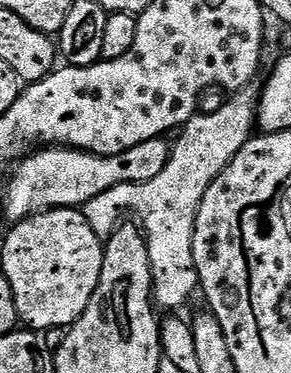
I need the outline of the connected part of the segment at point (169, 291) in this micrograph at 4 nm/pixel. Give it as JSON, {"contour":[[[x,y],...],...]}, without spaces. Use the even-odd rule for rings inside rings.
{"contour":[[[250,90],[235,92],[229,97],[230,104],[218,108],[215,112],[203,111],[195,114],[187,124],[182,125],[180,135],[182,137],[173,141],[170,149],[170,164],[160,170],[157,178],[152,182],[143,184],[121,184],[112,186],[112,190],[104,190],[104,194],[96,194],[87,204],[83,204],[81,212],[92,226],[96,235],[109,238],[115,228],[123,223],[125,212],[131,212],[133,219],[140,225],[148,246],[148,258],[150,259],[150,279],[152,281],[152,300],[159,309],[167,308],[170,314],[177,313],[190,299],[194,292],[199,291],[198,271],[194,269],[194,231],[196,230],[196,214],[200,210],[200,202],[204,202],[204,194],[208,194],[208,186],[216,182],[216,178],[240,154],[240,150],[255,135],[256,120],[256,96]]]}

